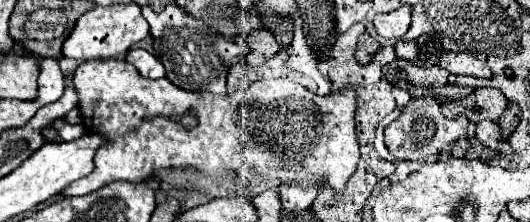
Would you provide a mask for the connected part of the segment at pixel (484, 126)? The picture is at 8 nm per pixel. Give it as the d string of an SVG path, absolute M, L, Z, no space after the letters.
M480 121L476 125L476 139L490 149L500 149L506 141L502 139L500 125L496 121Z

